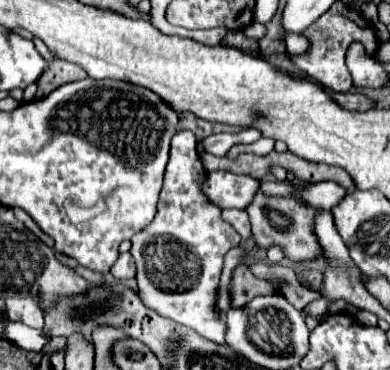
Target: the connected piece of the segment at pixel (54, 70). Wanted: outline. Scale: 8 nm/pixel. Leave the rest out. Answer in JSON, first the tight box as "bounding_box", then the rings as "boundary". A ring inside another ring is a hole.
{"bounding_box":[37,60,87,98],"boundary":[[[53,60],[47,70],[43,70],[43,78],[39,78],[37,86],[37,98],[43,98],[47,94],[51,94],[55,88],[67,84],[67,82],[75,82],[75,80],[83,80],[87,74],[85,70],[81,70],[79,66],[65,62],[65,60]]]}

